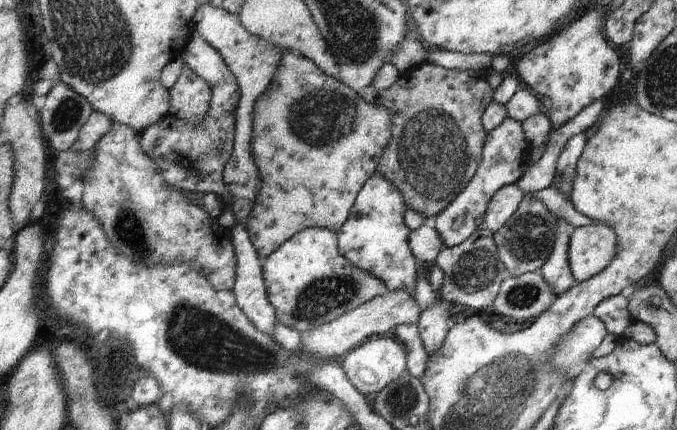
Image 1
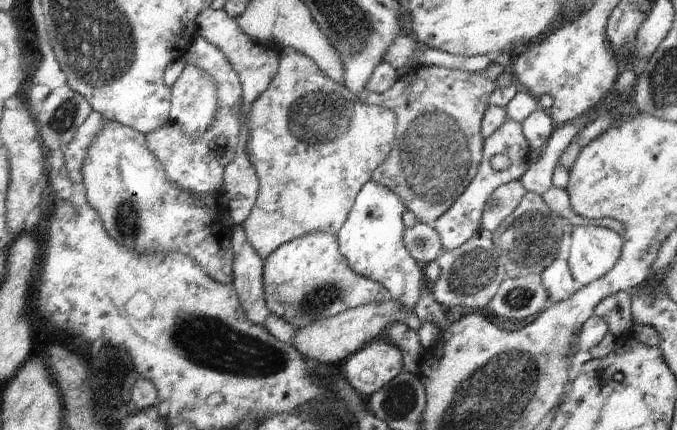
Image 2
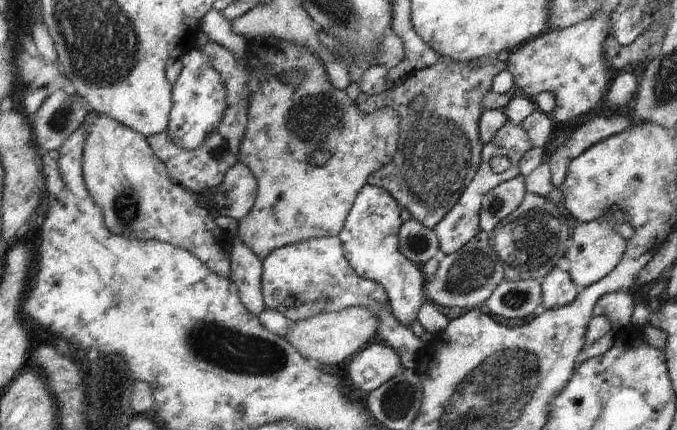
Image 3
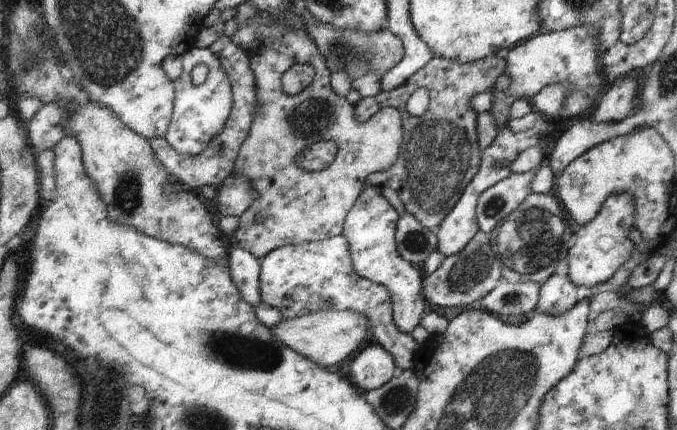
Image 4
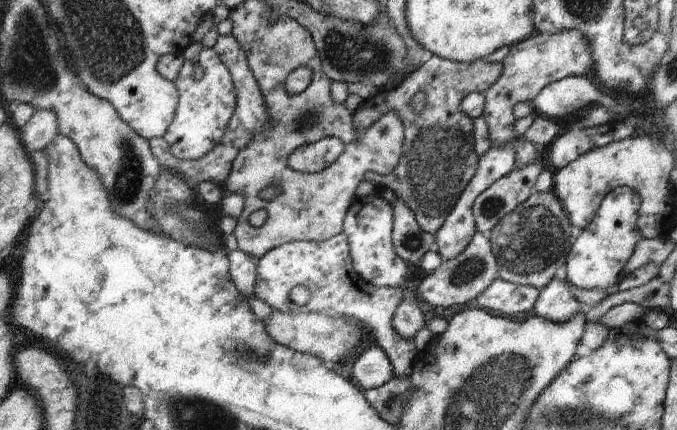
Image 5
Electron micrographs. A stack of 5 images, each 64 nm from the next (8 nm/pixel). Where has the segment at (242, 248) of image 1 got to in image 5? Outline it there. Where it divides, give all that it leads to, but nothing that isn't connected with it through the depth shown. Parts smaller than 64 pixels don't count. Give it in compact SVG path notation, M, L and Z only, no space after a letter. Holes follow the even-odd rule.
M236 249L227 251L229 255L229 270L232 282L236 288L247 298L252 299L256 284L256 262L245 252Z

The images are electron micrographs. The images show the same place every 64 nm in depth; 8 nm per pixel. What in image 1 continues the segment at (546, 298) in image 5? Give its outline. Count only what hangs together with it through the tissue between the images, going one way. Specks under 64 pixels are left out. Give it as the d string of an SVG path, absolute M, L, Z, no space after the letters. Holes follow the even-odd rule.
M557 217L556 240L552 254L546 261L546 264L540 268L539 273L550 286L552 294L562 296L566 294L573 286L578 286L577 280L573 277L568 262L569 240L575 227L570 225L566 220Z

